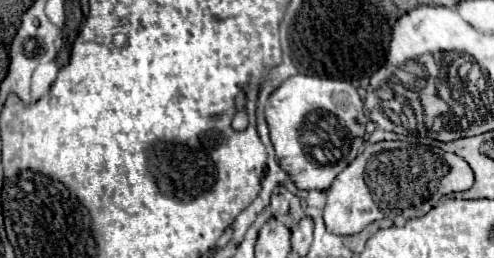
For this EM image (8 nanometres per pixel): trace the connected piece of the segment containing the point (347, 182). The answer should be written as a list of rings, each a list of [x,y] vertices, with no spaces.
[[[376,142],[366,144],[364,150],[356,156],[354,162],[350,162],[332,182],[332,186],[326,190],[328,202],[324,206],[324,222],[326,228],[332,234],[338,236],[350,236],[364,230],[370,222],[382,220],[382,218],[396,218],[404,216],[406,220],[426,214],[442,196],[468,190],[474,184],[474,172],[468,166],[468,162],[452,152],[444,152],[440,148],[428,148],[428,146],[416,146],[408,142]]]

